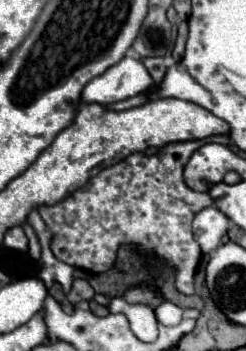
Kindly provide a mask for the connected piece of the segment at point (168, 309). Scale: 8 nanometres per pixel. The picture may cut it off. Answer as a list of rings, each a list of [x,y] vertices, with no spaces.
[[[161,302],[155,308],[155,316],[163,326],[175,326],[183,320],[183,310],[173,302]]]

